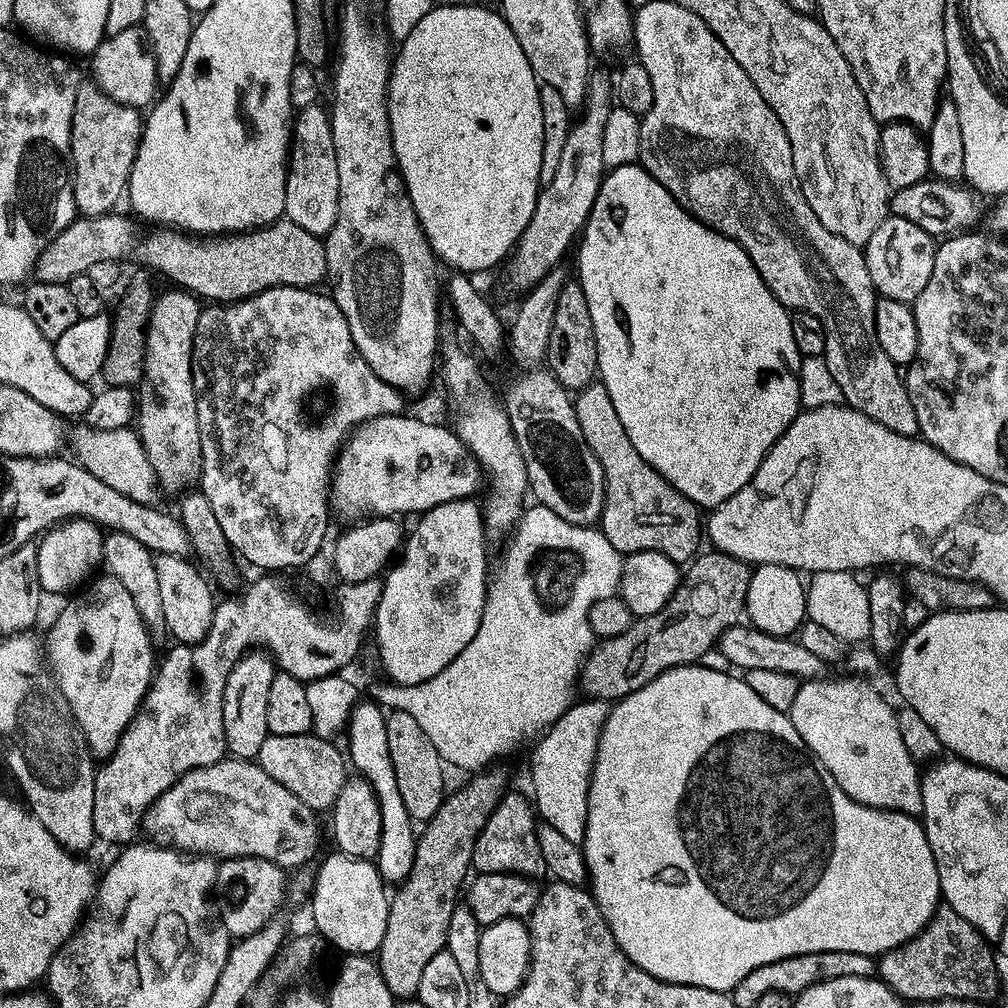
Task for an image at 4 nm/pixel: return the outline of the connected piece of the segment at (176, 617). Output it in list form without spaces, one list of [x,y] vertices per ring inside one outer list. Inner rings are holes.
[[[157,555],[155,561],[166,632],[173,636],[173,641],[182,644],[199,644],[210,630],[212,616],[217,606],[217,601],[212,600],[212,588],[208,585],[209,577],[195,563],[192,565],[191,559],[182,556]]]

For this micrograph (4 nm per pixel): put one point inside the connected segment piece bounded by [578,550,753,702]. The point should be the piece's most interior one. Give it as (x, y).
(711, 597)

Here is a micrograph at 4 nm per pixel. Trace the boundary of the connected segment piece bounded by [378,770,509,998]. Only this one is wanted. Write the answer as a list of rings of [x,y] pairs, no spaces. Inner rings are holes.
[[[484,770],[479,774],[473,775],[472,780],[468,785],[465,786],[461,792],[456,792],[453,794],[445,795],[444,805],[438,810],[438,814],[434,814],[434,818],[427,821],[423,825],[422,831],[419,833],[418,839],[416,841],[416,849],[414,850],[414,866],[410,866],[410,874],[399,883],[397,888],[400,888],[395,893],[394,891],[390,896],[390,903],[388,905],[388,917],[386,918],[386,934],[382,934],[382,946],[378,953],[378,963],[380,965],[380,973],[382,978],[386,982],[386,986],[390,991],[392,991],[393,997],[396,998],[412,998],[415,997],[416,991],[418,990],[418,982],[422,982],[422,970],[426,970],[426,962],[430,962],[430,958],[434,958],[434,954],[445,951],[445,944],[447,942],[447,931],[450,929],[450,918],[454,914],[454,910],[457,908],[458,899],[456,895],[461,895],[462,889],[465,887],[466,881],[469,879],[470,871],[468,872],[468,867],[471,869],[473,867],[474,861],[472,855],[474,854],[474,846],[476,845],[476,839],[478,838],[482,826],[486,826],[486,822],[490,818],[490,814],[498,806],[498,802],[506,794],[506,789],[509,787],[508,776],[504,772],[492,772],[496,770]]]

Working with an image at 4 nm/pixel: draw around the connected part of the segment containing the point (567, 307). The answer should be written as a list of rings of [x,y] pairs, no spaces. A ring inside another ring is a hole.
[[[569,282],[562,286],[562,294],[558,294],[554,326],[550,330],[546,353],[546,368],[563,388],[569,390],[579,390],[597,379],[598,346],[594,338],[594,322],[590,318],[590,306],[579,283]]]

